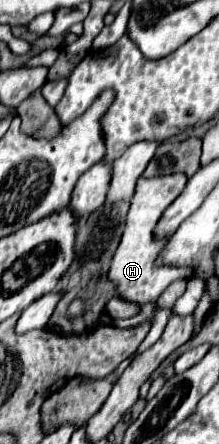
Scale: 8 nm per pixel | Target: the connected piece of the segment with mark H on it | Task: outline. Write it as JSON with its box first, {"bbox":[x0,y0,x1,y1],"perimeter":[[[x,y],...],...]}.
{"bbox":[108,173,192,305],"perimeter":[[[172,173],[172,175],[160,175],[160,177],[140,177],[136,185],[136,193],[132,197],[132,205],[126,219],[126,229],[122,235],[122,241],[116,249],[116,255],[112,259],[108,279],[116,285],[118,295],[126,301],[134,301],[138,305],[144,305],[152,299],[158,299],[164,289],[176,281],[176,279],[190,279],[192,267],[154,267],[156,257],[166,247],[166,239],[158,239],[154,233],[154,227],[166,207],[182,193],[186,185],[186,175]]]}

